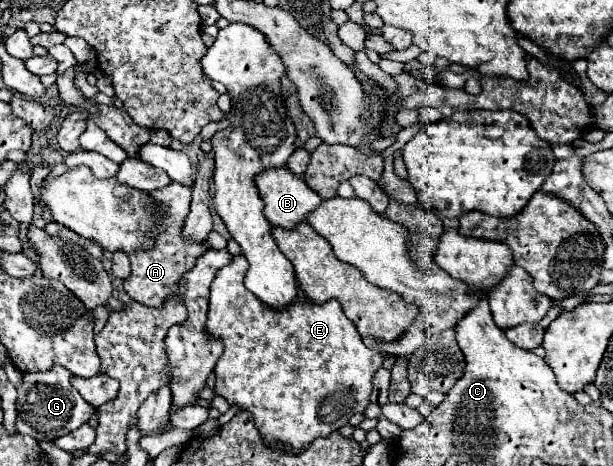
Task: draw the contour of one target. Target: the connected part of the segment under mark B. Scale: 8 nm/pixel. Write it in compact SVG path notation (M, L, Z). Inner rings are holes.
M269 168L269 172L261 172L261 176L257 176L255 184L261 200L265 202L265 218L273 226L289 230L295 224L303 222L305 216L321 204L317 192L313 192L301 180L301 176L295 176L287 168ZM269 178L279 178L279 180L275 180L273 182L275 186L269 188Z

